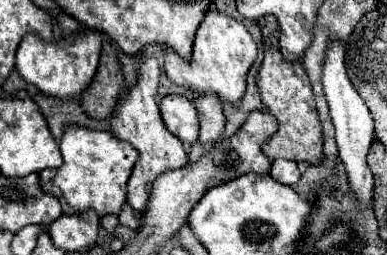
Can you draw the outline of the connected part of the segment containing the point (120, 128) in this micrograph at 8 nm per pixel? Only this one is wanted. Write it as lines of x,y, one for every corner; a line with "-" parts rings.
155,57
141,59
137,83
121,93
121,97
119,97
121,103
117,103
115,113
111,115
111,133
123,141
129,141
139,151
139,161
133,167
133,173
129,179
129,189
127,189
127,203
139,213
143,213
147,207
147,189
151,187
155,177
169,169
181,169
189,163
183,143
165,127
165,123
159,115
157,83
159,83
157,59

